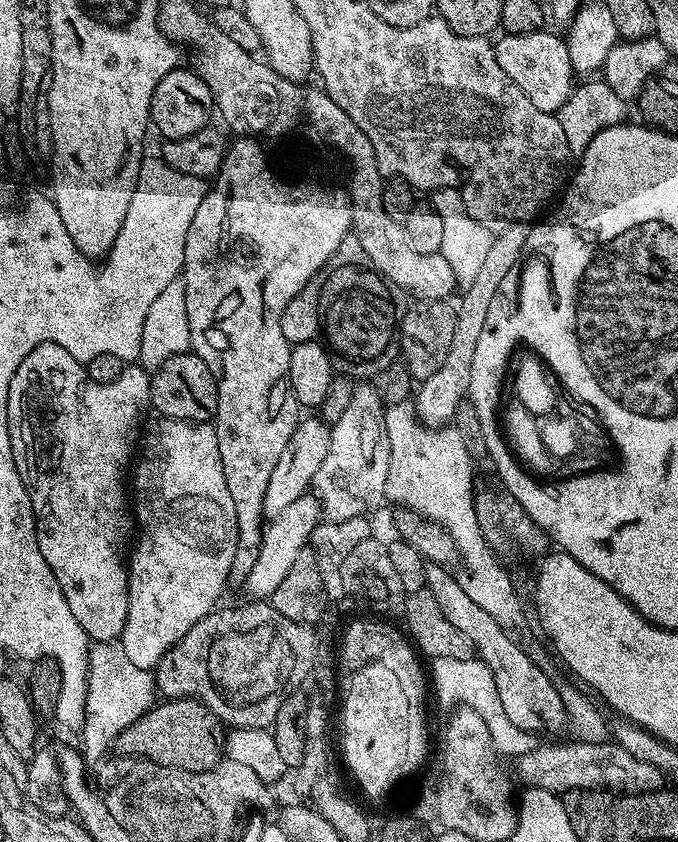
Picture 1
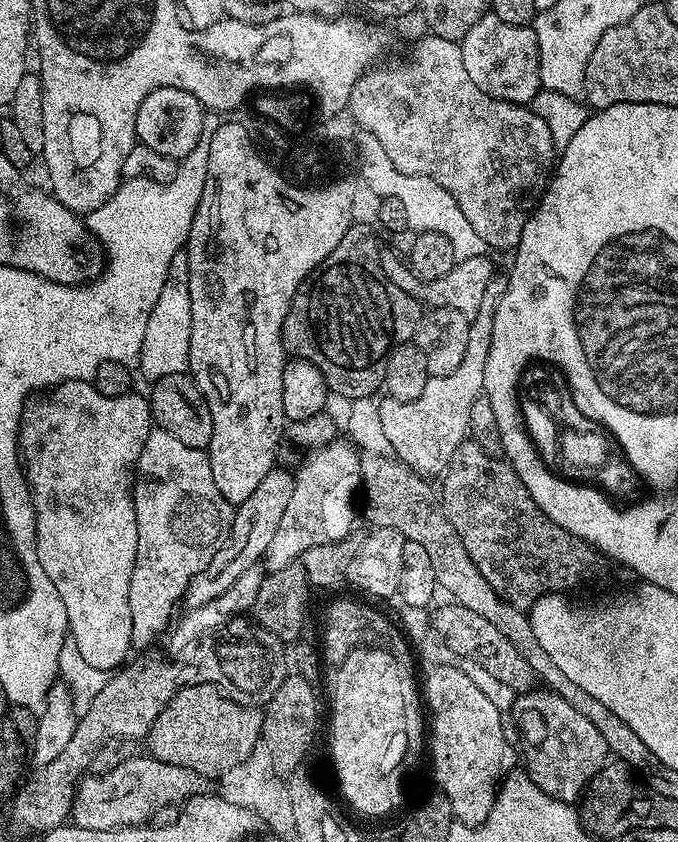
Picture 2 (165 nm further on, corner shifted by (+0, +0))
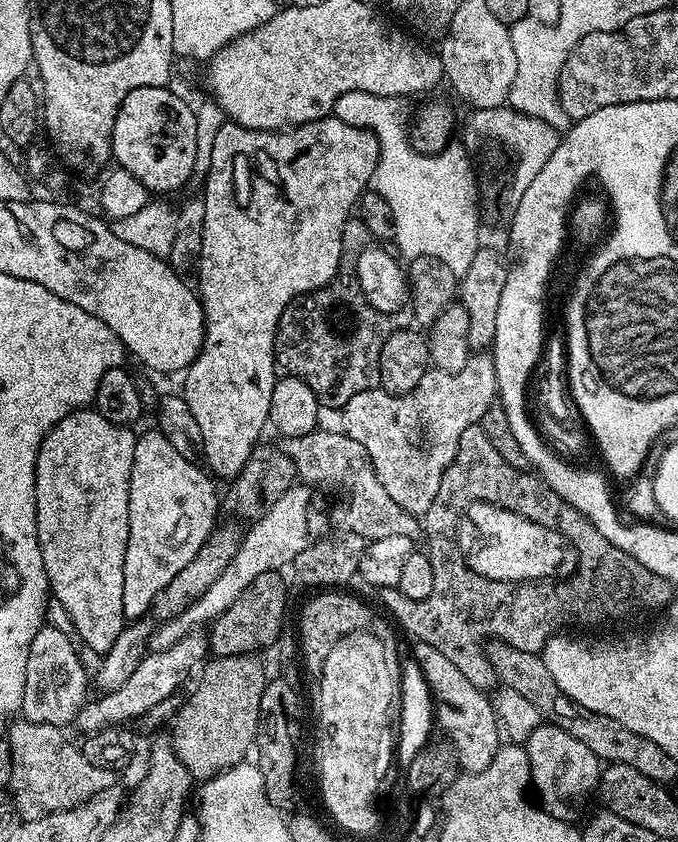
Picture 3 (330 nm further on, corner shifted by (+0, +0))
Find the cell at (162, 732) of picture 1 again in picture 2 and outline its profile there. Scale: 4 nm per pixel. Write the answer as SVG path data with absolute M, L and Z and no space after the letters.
M186 684L175 692L170 702L166 702L162 714L158 714L158 718L154 718L154 726L150 726L146 737L146 748L155 760L161 760L170 766L182 766L186 770L194 770L199 776L205 778L211 778L211 776L213 776L213 778L219 778L226 774L232 766L237 766L238 763L242 762L250 755L251 751L254 750L254 746L262 740L263 731L264 713L259 707L243 708L241 704L235 704L234 701L227 700L212 684Z

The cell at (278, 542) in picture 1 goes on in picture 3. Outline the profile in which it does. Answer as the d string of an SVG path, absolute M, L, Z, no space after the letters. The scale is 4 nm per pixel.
M194 630L170 648L151 651L144 656L130 677L116 691L103 693L98 699L87 701L81 708L76 724L86 733L99 732L103 728L126 724L136 717L142 718L159 702L169 701L178 686L185 680L186 674L197 669L209 655L208 637L200 630Z

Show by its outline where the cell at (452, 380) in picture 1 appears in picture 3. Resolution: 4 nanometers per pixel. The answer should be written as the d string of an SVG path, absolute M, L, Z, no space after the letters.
M480 350L469 358L460 372L428 370L414 390L405 396L388 394L379 386L362 394L354 394L354 398L350 398L350 402L342 409L344 431L350 438L354 438L354 442L364 445L378 481L382 482L390 497L394 498L402 510L420 518L430 506L430 502L434 502L434 494L438 494L442 474L446 474L450 462L454 462L462 430L466 430L466 426L479 424L482 414L486 414L497 396L494 362L487 351Z

